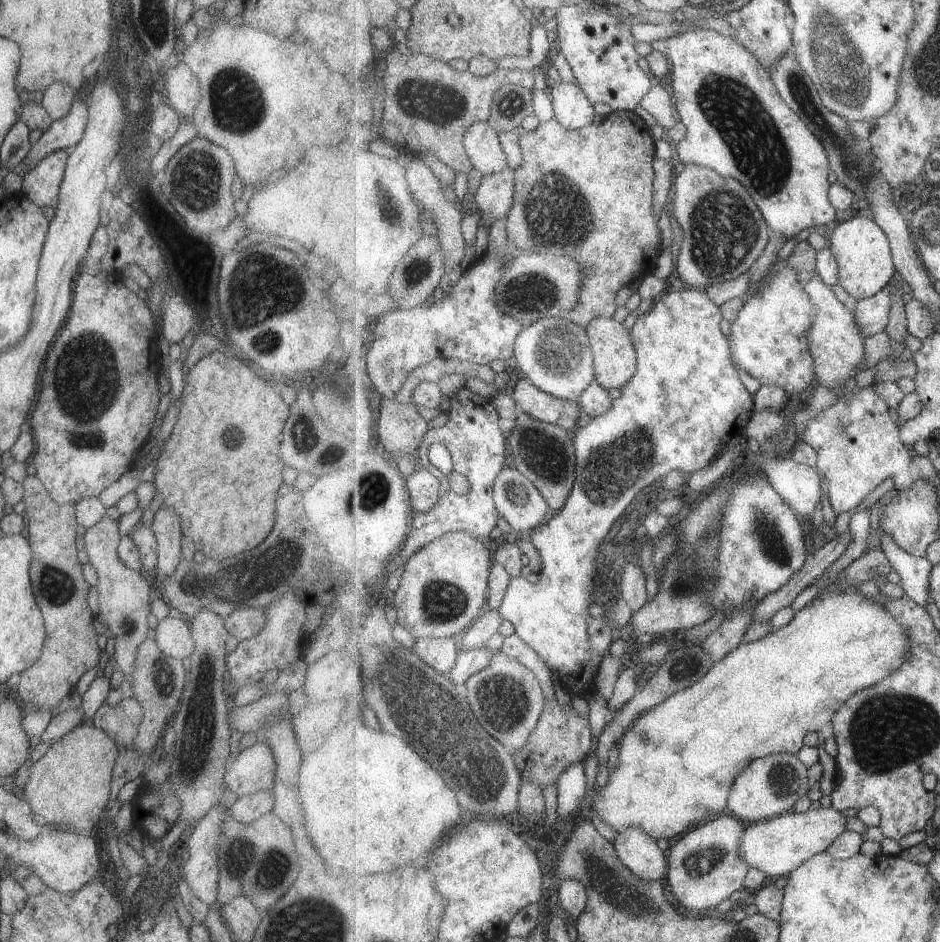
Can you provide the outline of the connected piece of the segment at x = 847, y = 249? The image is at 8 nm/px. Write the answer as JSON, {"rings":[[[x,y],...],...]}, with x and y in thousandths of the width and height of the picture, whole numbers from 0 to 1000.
{"rings":[[[915,227],[893,237],[883,251],[883,259],[893,280],[894,303],[911,317],[929,316],[951,296],[954,285],[947,252],[930,231]]]}

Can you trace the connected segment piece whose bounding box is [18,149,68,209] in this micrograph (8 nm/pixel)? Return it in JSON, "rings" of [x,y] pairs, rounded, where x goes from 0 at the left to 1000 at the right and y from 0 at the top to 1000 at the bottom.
{"rings":[[[70,159],[54,161],[22,188],[23,197],[19,205],[44,222],[48,219],[56,221],[61,213],[71,168]]]}

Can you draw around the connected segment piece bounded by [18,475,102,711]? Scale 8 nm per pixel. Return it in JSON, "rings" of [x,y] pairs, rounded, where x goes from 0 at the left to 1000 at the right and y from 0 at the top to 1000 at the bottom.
{"rings":[[[29,504],[22,512],[24,515],[24,535],[27,535],[24,549],[27,550],[27,570],[33,582],[33,597],[31,611],[33,618],[33,628],[37,633],[39,645],[46,654],[46,665],[48,665],[48,682],[44,688],[44,696],[20,717],[19,738],[28,747],[28,754],[33,751],[53,754],[56,749],[80,731],[80,726],[84,719],[97,709],[100,709],[107,701],[107,690],[105,690],[102,678],[103,673],[99,669],[99,652],[93,643],[93,628],[95,620],[90,618],[86,603],[88,601],[82,594],[82,583],[80,582],[80,563],[82,554],[80,552],[80,539],[74,535],[61,535],[54,531],[46,514],[37,504]]]}

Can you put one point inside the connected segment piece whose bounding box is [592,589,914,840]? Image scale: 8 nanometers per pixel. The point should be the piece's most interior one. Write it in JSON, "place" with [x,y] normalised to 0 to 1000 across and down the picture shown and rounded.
{"place":[719,813]}

